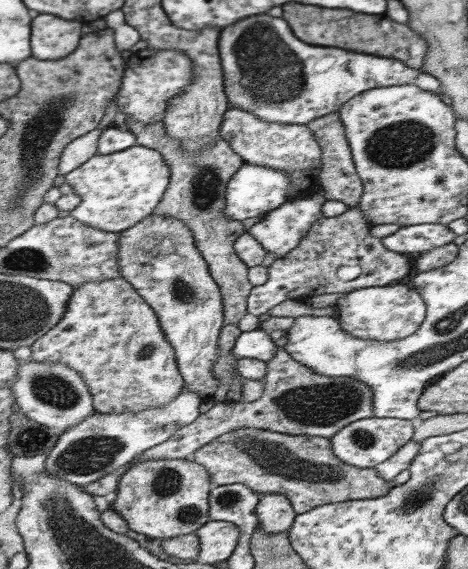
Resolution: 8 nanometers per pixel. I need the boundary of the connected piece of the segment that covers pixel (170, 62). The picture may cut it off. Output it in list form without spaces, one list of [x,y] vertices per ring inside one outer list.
[[[149,47],[132,53],[126,63],[122,88],[117,97],[117,107],[126,119],[123,129],[127,129],[129,121],[139,121],[143,125],[155,125],[164,121],[171,107],[170,101],[187,93],[187,89],[195,83],[195,66],[191,55],[179,49],[150,49]]]

